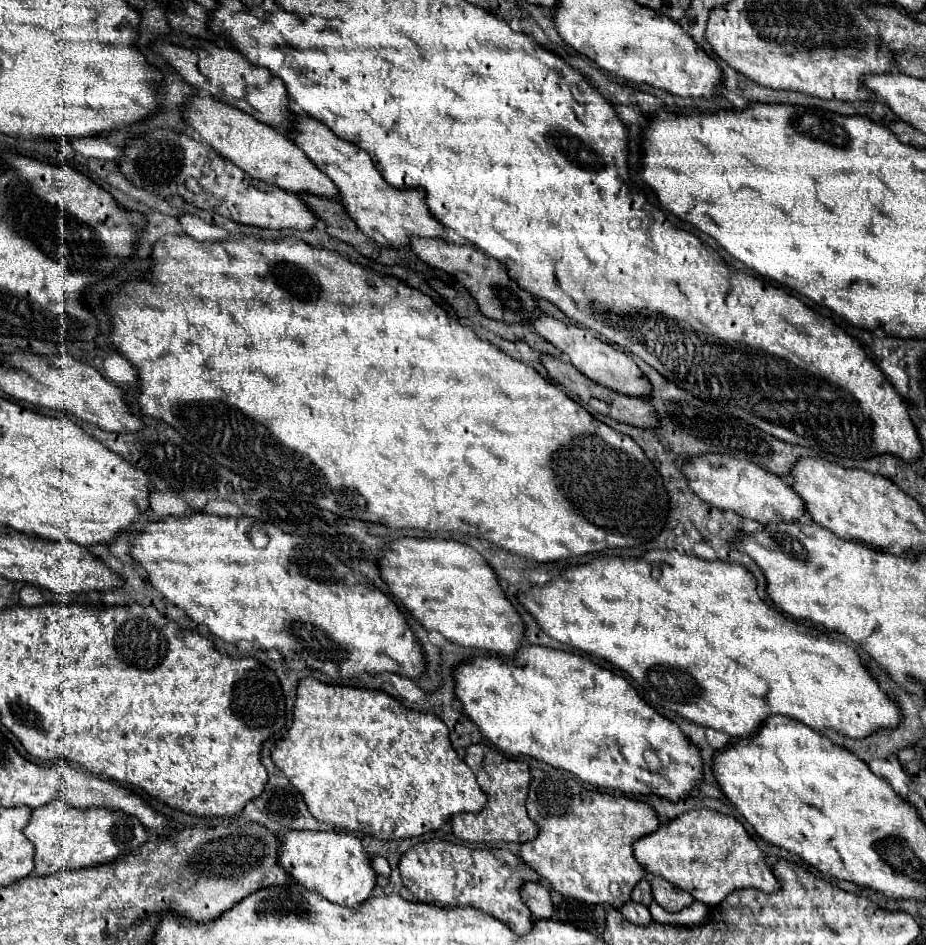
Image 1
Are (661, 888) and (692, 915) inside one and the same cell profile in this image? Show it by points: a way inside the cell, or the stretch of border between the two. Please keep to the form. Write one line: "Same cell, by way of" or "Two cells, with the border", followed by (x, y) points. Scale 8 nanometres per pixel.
Two cells, with the border (654, 900), (669, 913), (679, 913), (685, 907), (689, 907), (694, 900)

